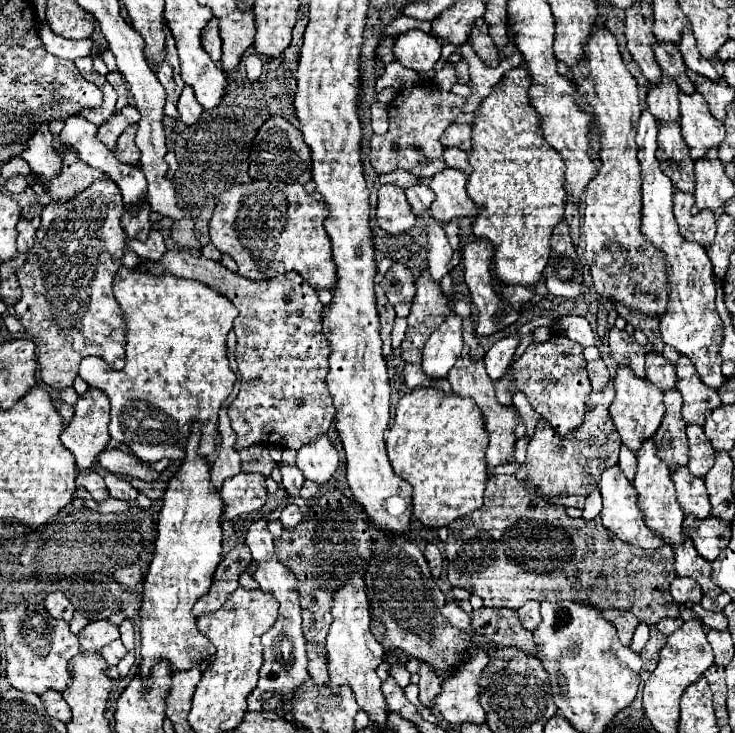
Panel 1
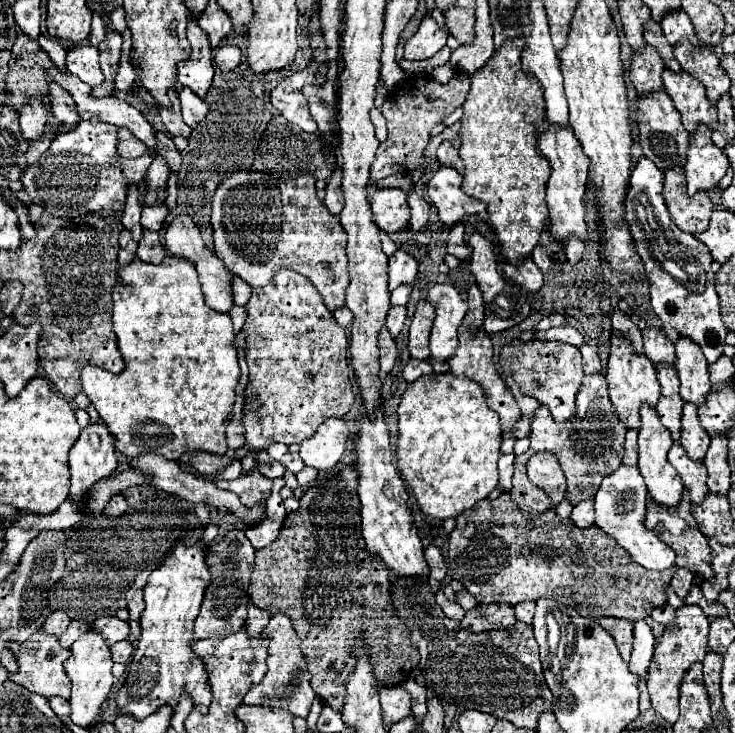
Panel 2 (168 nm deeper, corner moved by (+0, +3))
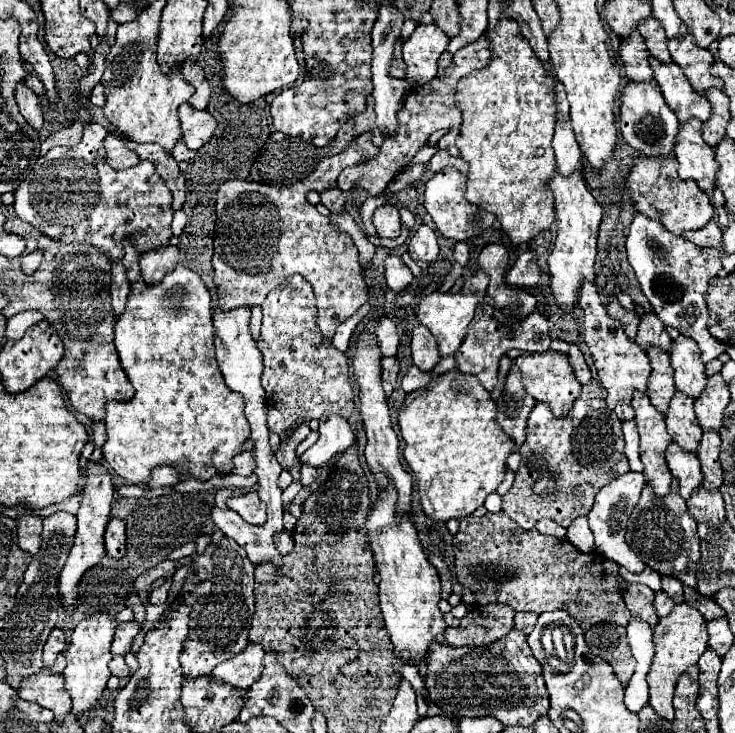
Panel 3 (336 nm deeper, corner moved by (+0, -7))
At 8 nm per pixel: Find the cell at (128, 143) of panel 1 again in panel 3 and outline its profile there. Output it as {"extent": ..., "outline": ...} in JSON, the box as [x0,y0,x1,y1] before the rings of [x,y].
{"extent":[103,134,141,170],"outline":[[[109,134],[109,136],[105,138],[103,146],[105,146],[105,150],[107,150],[107,158],[105,158],[105,160],[107,160],[107,164],[109,164],[111,168],[115,168],[115,170],[131,168],[131,166],[135,166],[135,164],[141,162],[139,156],[137,156],[135,152],[127,150],[127,148],[123,146],[123,142],[121,142],[115,134]]]}

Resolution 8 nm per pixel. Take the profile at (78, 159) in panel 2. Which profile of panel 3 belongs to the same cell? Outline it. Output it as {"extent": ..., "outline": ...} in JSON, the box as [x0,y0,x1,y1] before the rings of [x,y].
{"extent":[15,124,171,258],"outline":[[[85,124],[83,138],[75,146],[57,146],[41,156],[35,170],[15,190],[15,212],[53,240],[87,242],[109,258],[123,256],[123,240],[129,238],[139,252],[169,244],[171,192],[155,166],[142,160],[129,170],[115,170],[105,162],[103,138],[109,132],[101,124]]]}

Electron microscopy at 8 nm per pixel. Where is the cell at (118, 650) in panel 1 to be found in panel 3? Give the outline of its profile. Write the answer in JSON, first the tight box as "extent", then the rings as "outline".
{"extent":[109,656,129,678],"outline":[[[115,656],[115,658],[109,662],[109,668],[111,668],[111,674],[113,674],[113,676],[119,676],[119,678],[129,676],[129,666],[127,666],[127,662],[125,662],[123,656]]]}

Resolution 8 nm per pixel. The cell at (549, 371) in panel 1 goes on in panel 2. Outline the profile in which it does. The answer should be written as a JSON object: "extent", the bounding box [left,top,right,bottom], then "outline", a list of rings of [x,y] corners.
{"extent":[499,340,583,422],"outline":[[[515,340],[501,350],[499,366],[503,376],[513,376],[519,388],[527,394],[537,398],[543,406],[549,408],[555,422],[569,420],[575,412],[575,396],[579,392],[583,380],[581,356],[579,348],[563,342],[521,342]]]}

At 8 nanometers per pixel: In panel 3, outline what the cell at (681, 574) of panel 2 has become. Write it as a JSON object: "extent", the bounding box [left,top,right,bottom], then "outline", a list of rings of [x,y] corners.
{"extent":[661,576,683,604],"outline":[[[663,576],[661,584],[663,584],[665,594],[669,594],[675,604],[681,604],[681,602],[683,602],[683,584],[681,584],[677,578],[673,578],[673,576]]]}

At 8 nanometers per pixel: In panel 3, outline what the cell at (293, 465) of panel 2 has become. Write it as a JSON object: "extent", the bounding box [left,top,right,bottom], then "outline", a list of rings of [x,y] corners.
{"extent":[277,424,311,470],"outline":[[[305,424],[305,426],[301,426],[301,428],[295,430],[295,434],[289,438],[289,442],[281,442],[281,448],[279,448],[279,452],[277,452],[277,462],[281,464],[283,470],[291,470],[291,468],[297,464],[295,448],[297,448],[297,444],[299,444],[309,432],[311,432],[311,430],[309,430],[309,426]]]}

